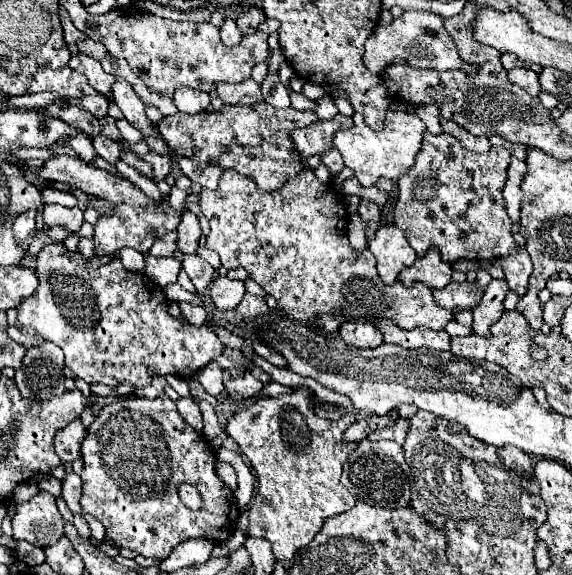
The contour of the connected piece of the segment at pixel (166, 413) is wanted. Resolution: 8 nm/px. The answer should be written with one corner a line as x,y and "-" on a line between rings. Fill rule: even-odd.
160,395
156,399
122,397
104,405
88,427
80,451
84,459
84,471
80,475
84,493
80,505
106,527
106,539
114,539
118,547
128,547
146,557
166,559
184,539
200,537
212,543
222,543
234,531
238,505
234,493
216,475
216,455
208,439
178,415
176,403
168,395
-
180,483
190,483
200,491
204,503
198,511
190,511
180,503

